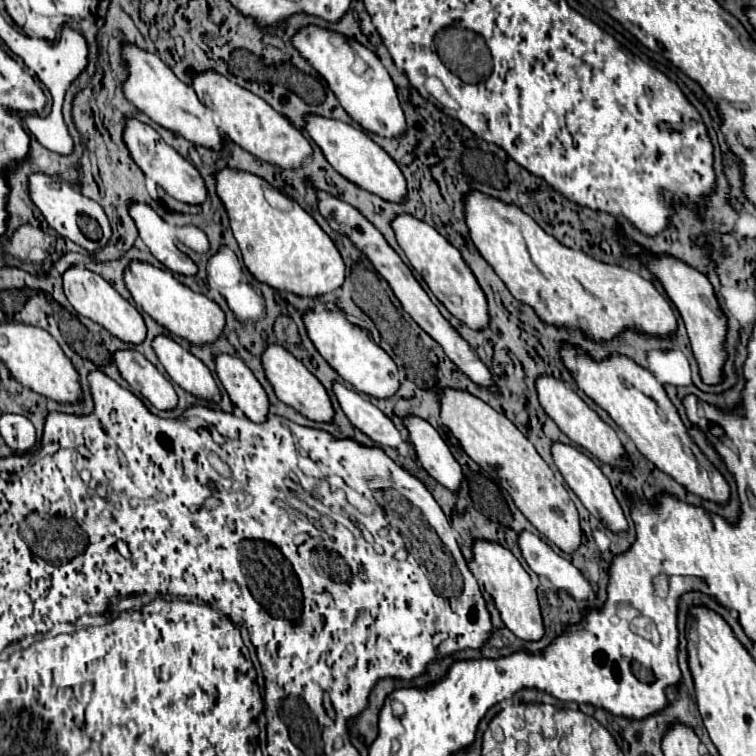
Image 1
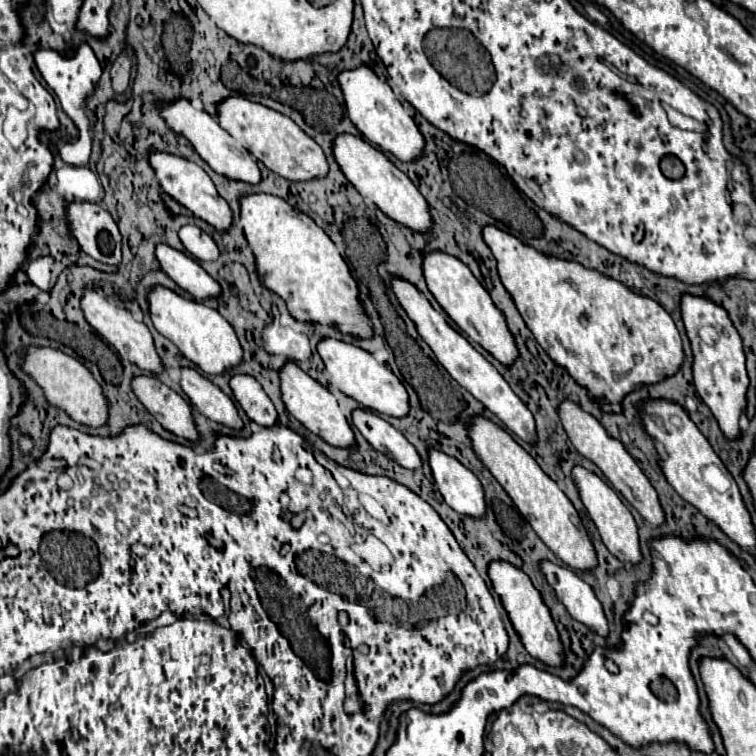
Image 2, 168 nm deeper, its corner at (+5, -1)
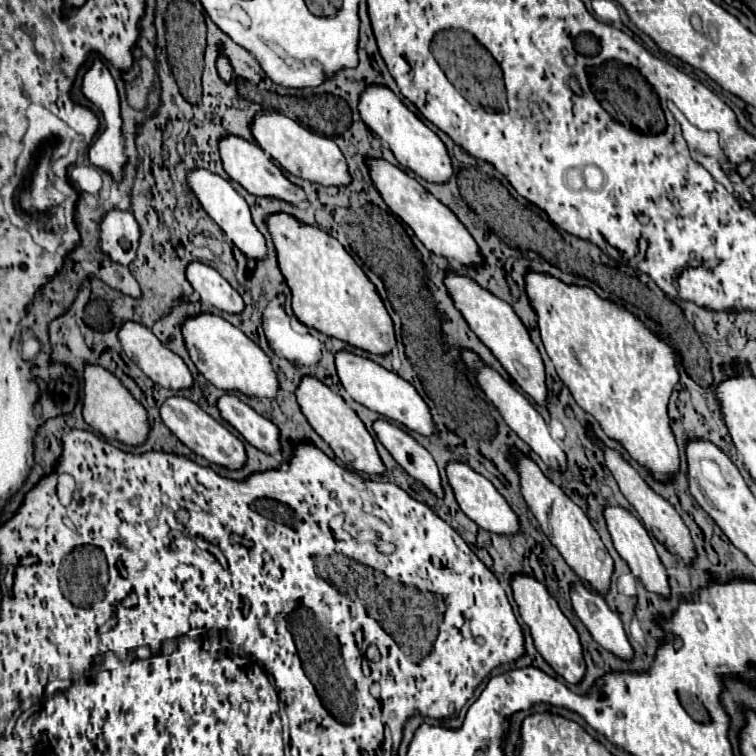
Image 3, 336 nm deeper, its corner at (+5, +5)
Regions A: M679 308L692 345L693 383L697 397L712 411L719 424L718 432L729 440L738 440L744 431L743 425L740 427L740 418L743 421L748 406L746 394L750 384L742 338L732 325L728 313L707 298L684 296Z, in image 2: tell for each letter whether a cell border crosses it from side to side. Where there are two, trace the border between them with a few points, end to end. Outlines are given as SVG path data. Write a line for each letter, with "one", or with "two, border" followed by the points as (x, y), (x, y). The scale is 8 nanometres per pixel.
A: one

